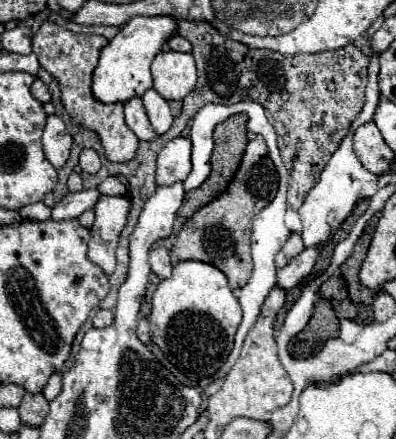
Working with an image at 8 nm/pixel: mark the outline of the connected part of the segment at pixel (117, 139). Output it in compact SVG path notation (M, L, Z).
M46 20L38 34L32 40L34 54L40 60L40 66L48 70L60 84L62 90L62 104L70 118L94 132L98 132L100 142L104 146L106 158L110 162L128 162L134 158L134 152L138 148L138 138L130 132L130 128L124 122L124 104L102 104L92 98L90 84L92 84L92 70L98 64L98 52L108 40L104 36L96 34L74 34L66 28L62 28L56 22Z

